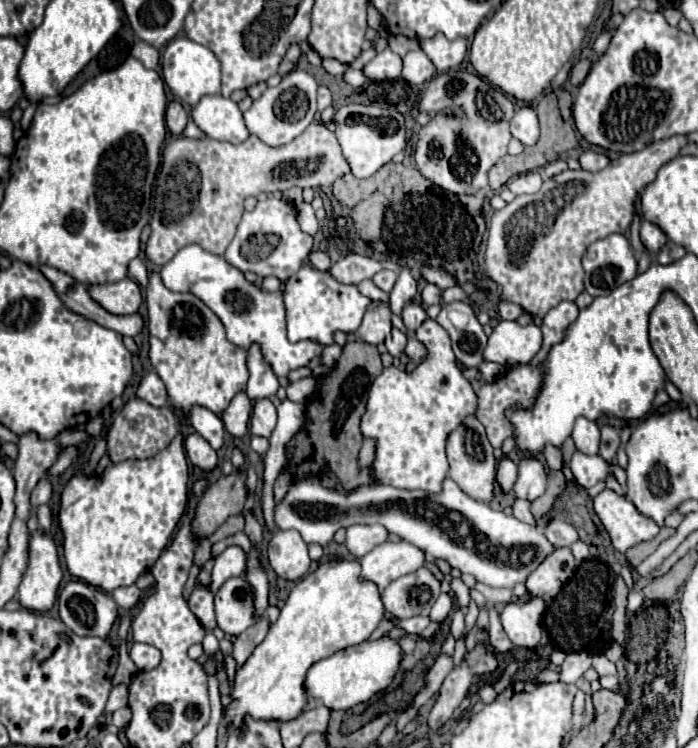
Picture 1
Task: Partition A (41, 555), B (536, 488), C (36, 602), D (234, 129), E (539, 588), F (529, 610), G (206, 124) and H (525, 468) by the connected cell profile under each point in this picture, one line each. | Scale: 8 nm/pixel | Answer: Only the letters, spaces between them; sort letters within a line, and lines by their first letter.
A C
B H
D G
E
F

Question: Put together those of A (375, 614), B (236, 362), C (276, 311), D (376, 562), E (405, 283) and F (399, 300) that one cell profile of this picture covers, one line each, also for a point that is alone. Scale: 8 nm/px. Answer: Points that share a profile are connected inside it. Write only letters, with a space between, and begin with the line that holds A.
A
B
C
D
E F

